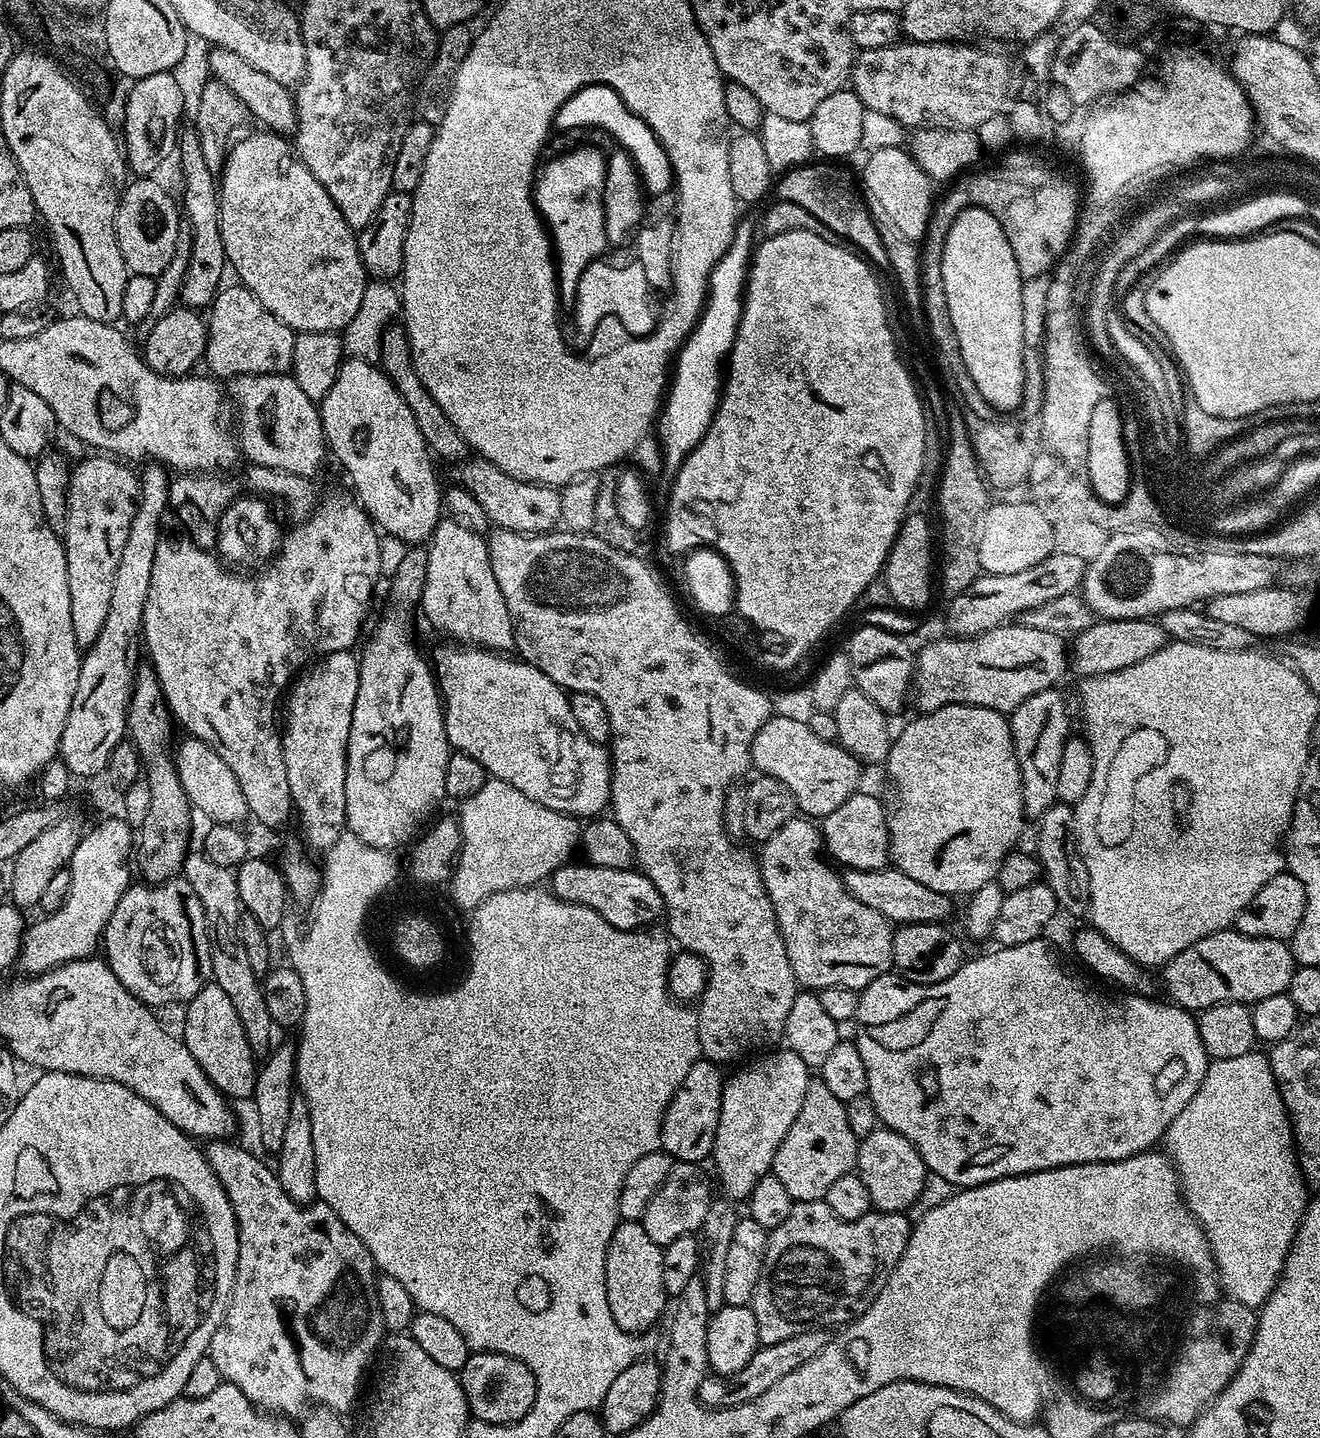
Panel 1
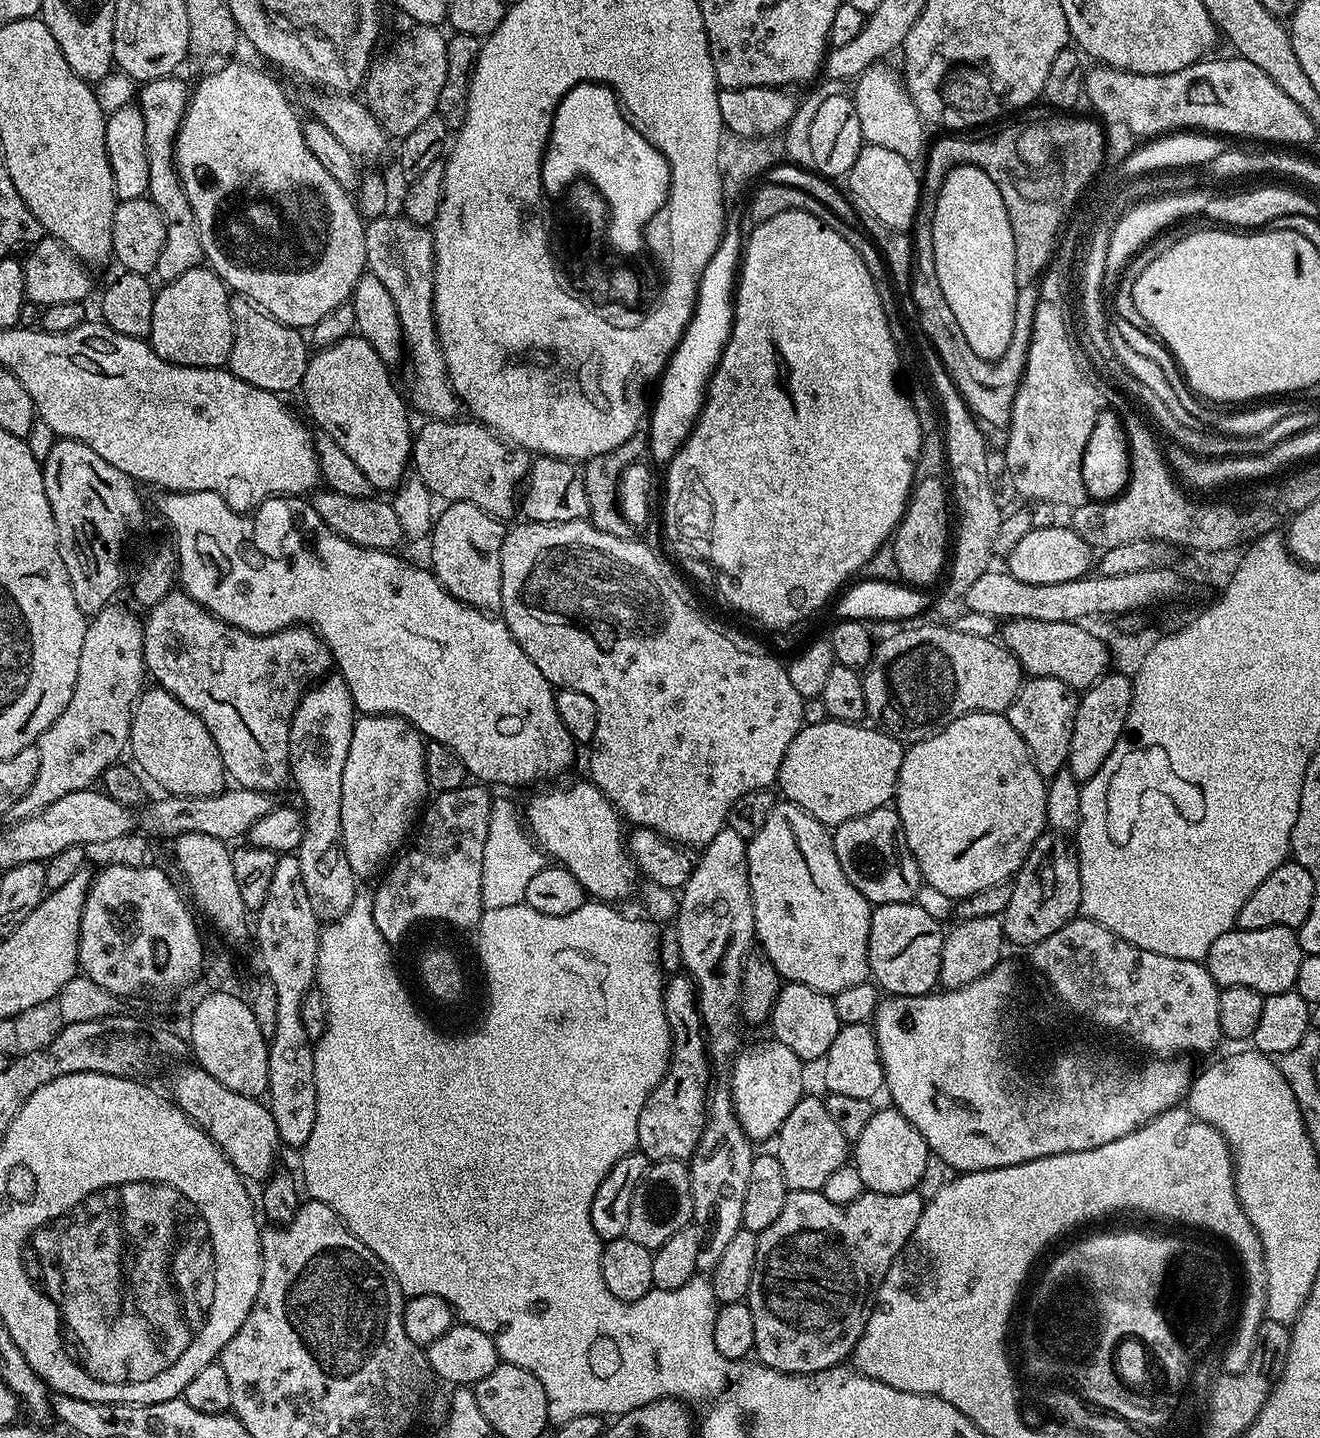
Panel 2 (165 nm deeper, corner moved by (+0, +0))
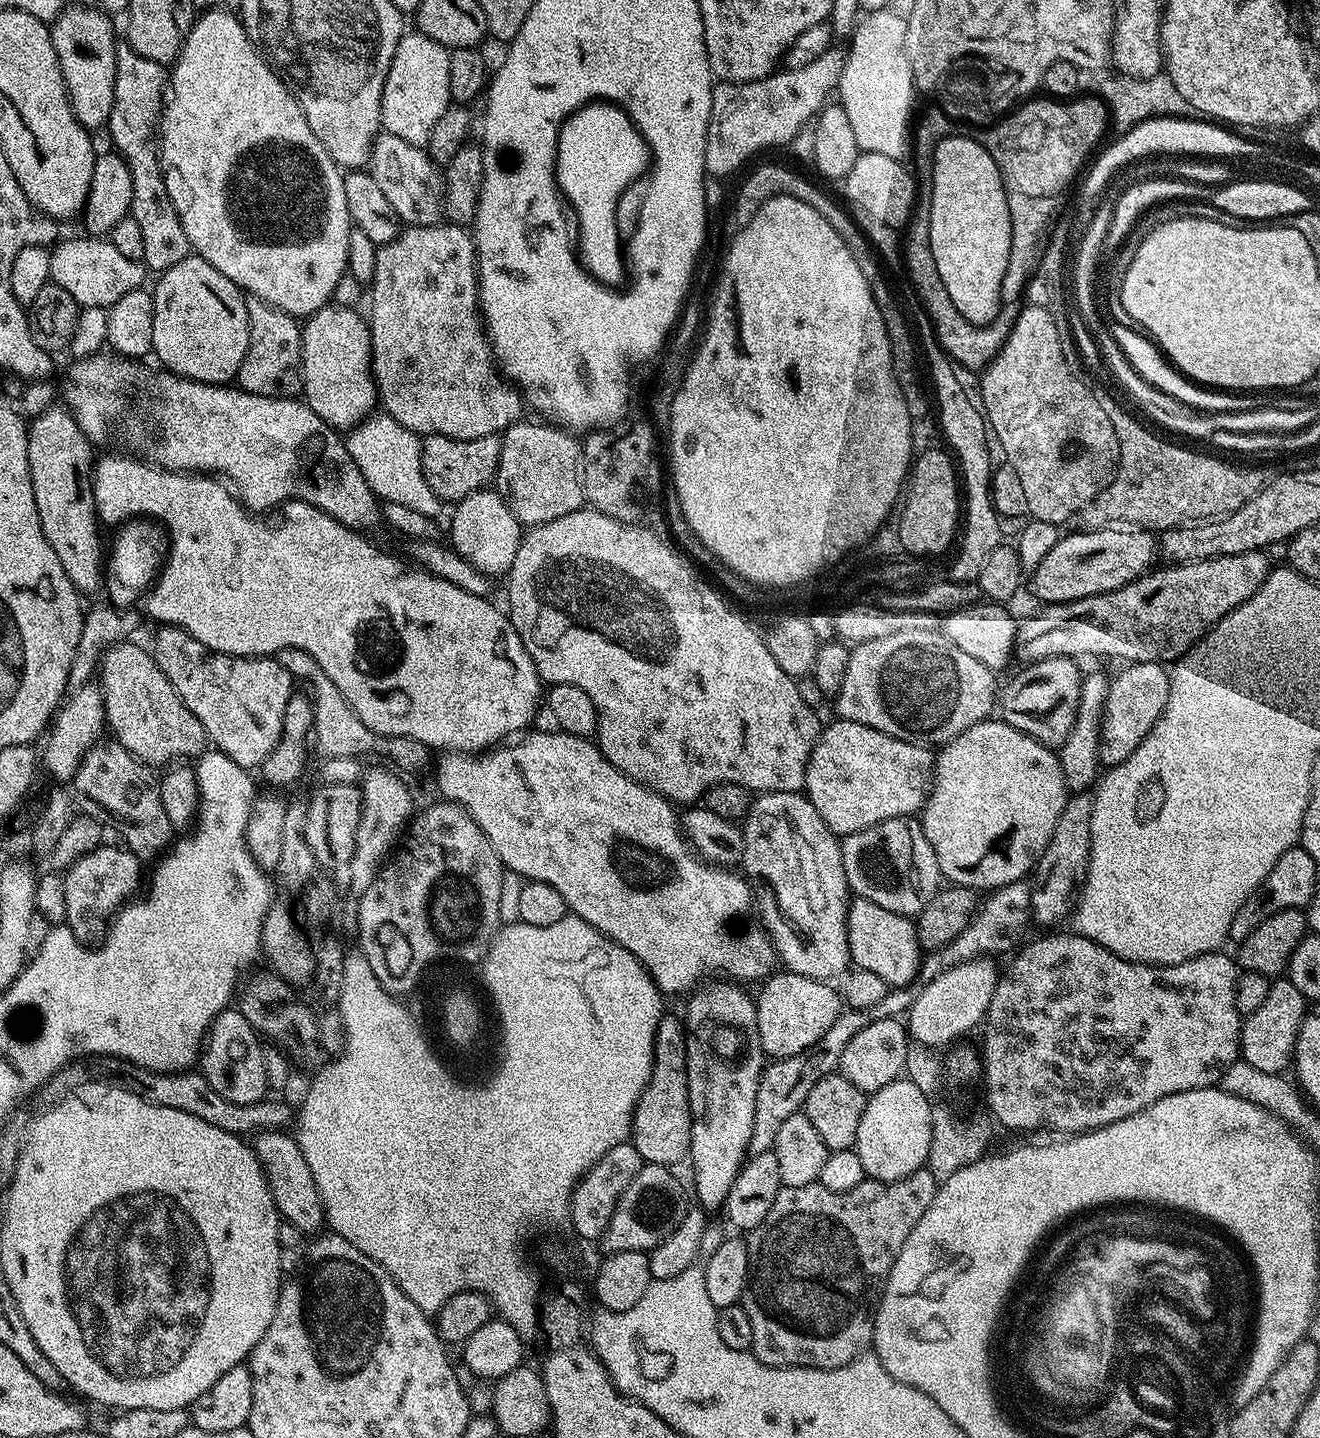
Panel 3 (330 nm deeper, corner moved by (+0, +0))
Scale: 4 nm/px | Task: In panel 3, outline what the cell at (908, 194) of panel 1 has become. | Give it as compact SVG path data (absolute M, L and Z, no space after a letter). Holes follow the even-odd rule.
M861 152L854 162L850 174L842 181L844 192L852 206L866 210L878 222L886 222L886 226L897 230L903 229L912 219L912 207L916 205L918 185L913 173L904 169L905 165L894 158L886 158L886 154Z

